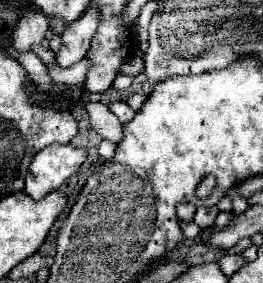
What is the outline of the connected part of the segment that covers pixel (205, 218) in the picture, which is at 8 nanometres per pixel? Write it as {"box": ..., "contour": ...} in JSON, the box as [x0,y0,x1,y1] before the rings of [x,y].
{"box":[194,206,218,230],"contour":[[[212,206],[212,208],[198,208],[196,210],[196,216],[194,216],[194,222],[204,230],[204,228],[210,228],[214,224],[218,216],[218,208]]]}

